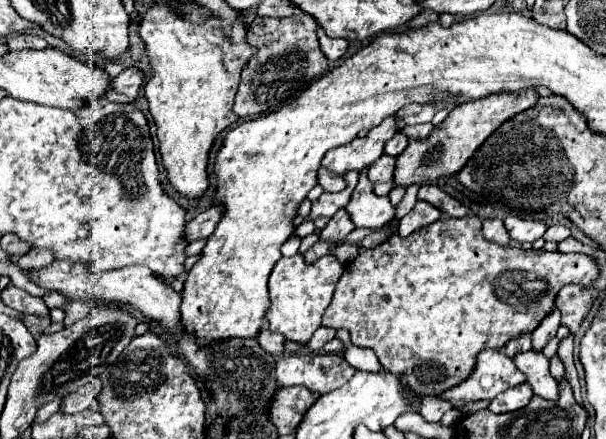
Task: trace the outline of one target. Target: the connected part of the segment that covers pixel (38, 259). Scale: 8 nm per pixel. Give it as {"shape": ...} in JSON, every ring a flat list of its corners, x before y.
{"shape":[[30,249,24,257,18,259,18,267,22,271,34,271,34,269,44,269,46,265,50,265,54,261,54,255,50,249]]}

